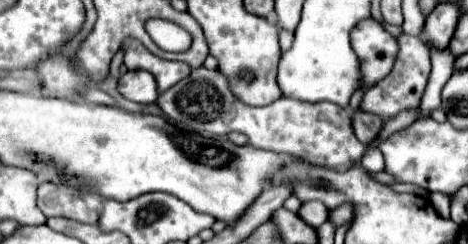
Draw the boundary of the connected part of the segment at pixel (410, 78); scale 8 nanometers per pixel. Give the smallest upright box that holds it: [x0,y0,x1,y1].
[360,33,430,119]

